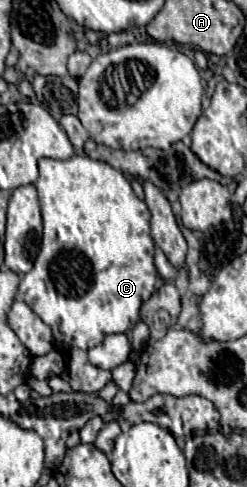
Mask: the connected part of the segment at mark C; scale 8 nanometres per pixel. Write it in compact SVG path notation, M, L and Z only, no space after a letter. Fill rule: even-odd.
M74 155L66 161L58 161L58 159L40 159L38 161L40 167L40 177L36 181L36 189L38 189L38 197L42 201L40 209L42 209L42 219L44 219L44 235L42 235L42 247L40 253L34 261L34 267L22 277L20 287L18 287L18 299L28 303L28 307L52 329L54 341L66 347L78 347L82 351L100 345L102 339L106 335L114 335L114 333L126 333L128 329L132 329L138 323L138 313L140 313L140 305L154 293L154 285L156 285L156 277L158 271L154 267L154 241L150 237L150 211L146 207L146 203L142 199L138 199L128 183L128 179L122 175L122 171L110 167L104 161L94 161L86 155Z

